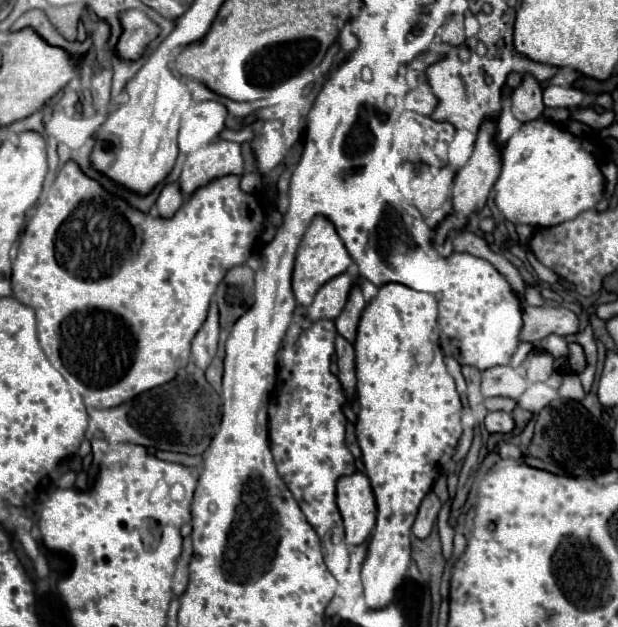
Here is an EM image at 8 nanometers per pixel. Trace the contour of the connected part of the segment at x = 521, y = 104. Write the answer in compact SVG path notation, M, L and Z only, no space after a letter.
M525 75L521 87L515 89L511 97L511 111L521 123L529 123L543 117L545 107L541 99L541 87L531 75Z

